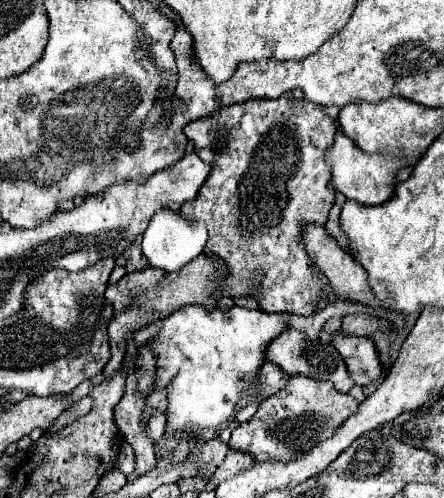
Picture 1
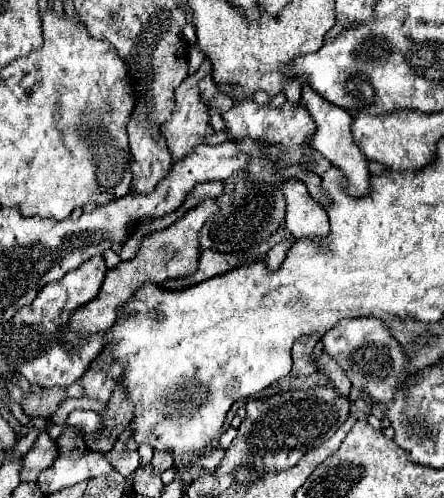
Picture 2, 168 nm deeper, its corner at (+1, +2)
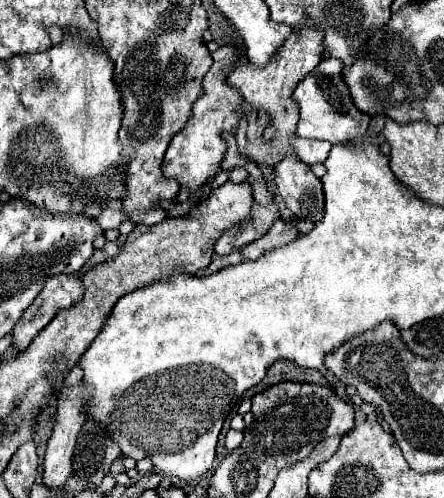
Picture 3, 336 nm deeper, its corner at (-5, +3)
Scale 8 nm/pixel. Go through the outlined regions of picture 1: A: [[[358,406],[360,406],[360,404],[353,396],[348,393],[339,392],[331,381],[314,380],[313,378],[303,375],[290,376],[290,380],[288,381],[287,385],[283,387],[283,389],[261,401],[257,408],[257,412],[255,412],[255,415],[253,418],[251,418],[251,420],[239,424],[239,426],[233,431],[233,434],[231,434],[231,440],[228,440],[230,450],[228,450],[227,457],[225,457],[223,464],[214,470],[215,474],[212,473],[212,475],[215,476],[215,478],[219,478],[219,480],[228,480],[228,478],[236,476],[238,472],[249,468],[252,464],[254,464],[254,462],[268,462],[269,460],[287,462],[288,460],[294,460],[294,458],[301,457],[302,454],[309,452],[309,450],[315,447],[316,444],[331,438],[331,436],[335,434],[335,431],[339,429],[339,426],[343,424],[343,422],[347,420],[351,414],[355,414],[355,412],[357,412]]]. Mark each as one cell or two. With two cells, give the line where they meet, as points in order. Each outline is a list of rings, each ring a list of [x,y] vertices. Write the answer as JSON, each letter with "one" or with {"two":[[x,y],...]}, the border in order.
{"A":{"two":[[230,449],[245,451],[254,461]]}}

